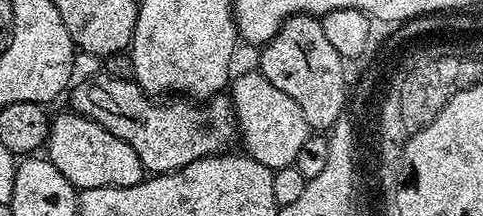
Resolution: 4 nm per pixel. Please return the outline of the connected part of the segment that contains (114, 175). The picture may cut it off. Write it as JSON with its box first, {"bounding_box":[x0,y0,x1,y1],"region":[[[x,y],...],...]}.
{"bounding_box":[46,110,146,191],"region":[[[65,110],[65,115],[60,115],[51,120],[48,129],[48,142],[46,144],[46,158],[70,181],[73,187],[80,191],[98,189],[99,187],[129,187],[143,183],[146,172],[142,161],[138,161],[138,153],[126,145],[114,133],[102,129],[85,115],[77,115],[75,111]]]}

